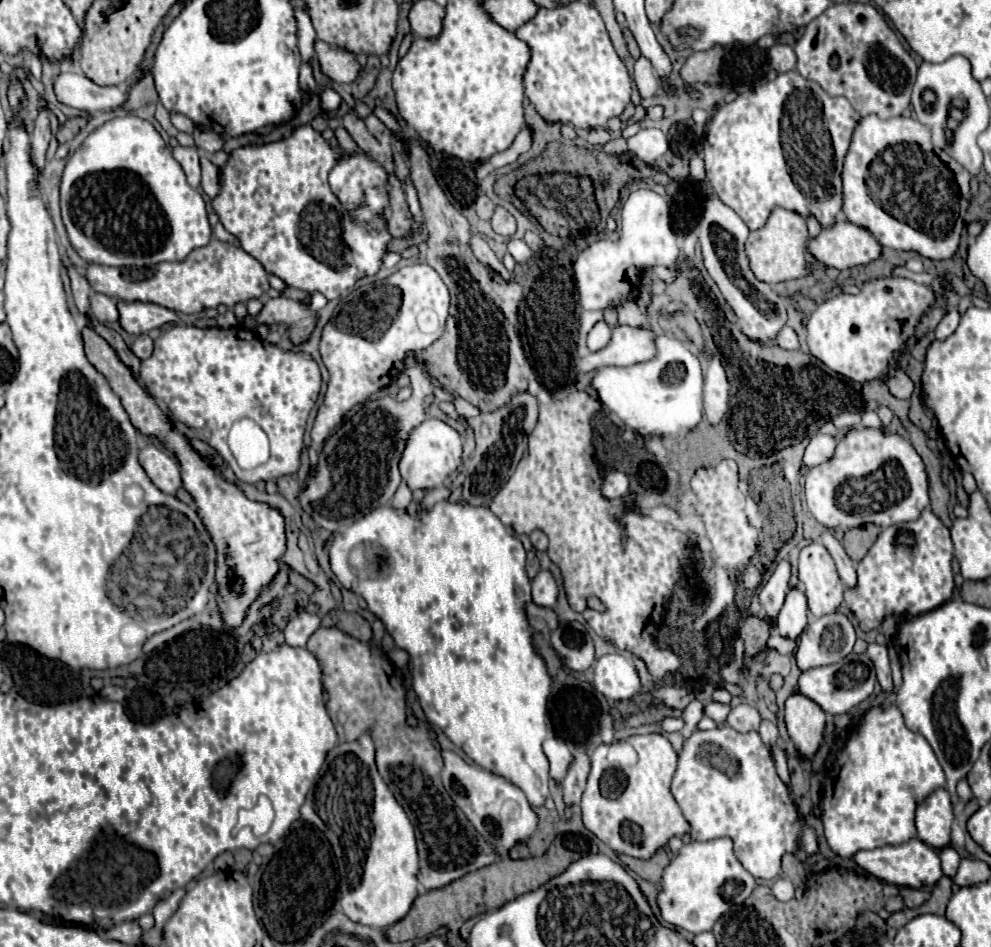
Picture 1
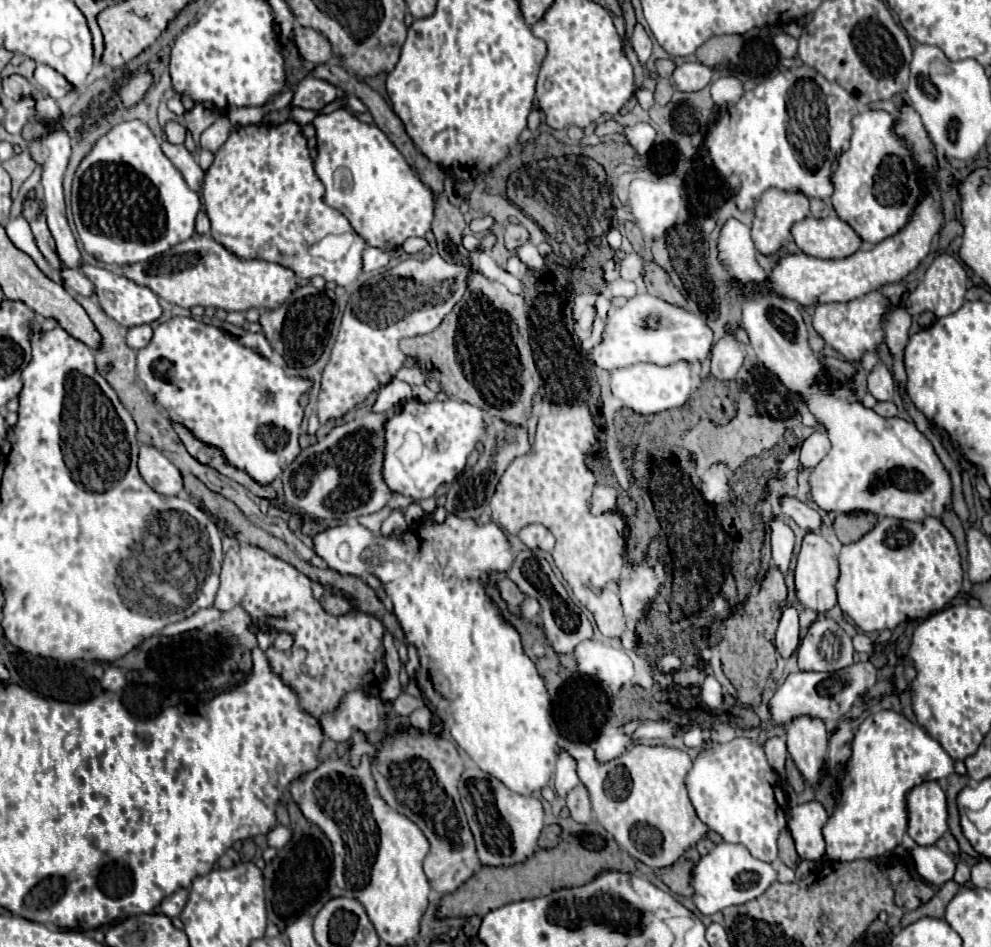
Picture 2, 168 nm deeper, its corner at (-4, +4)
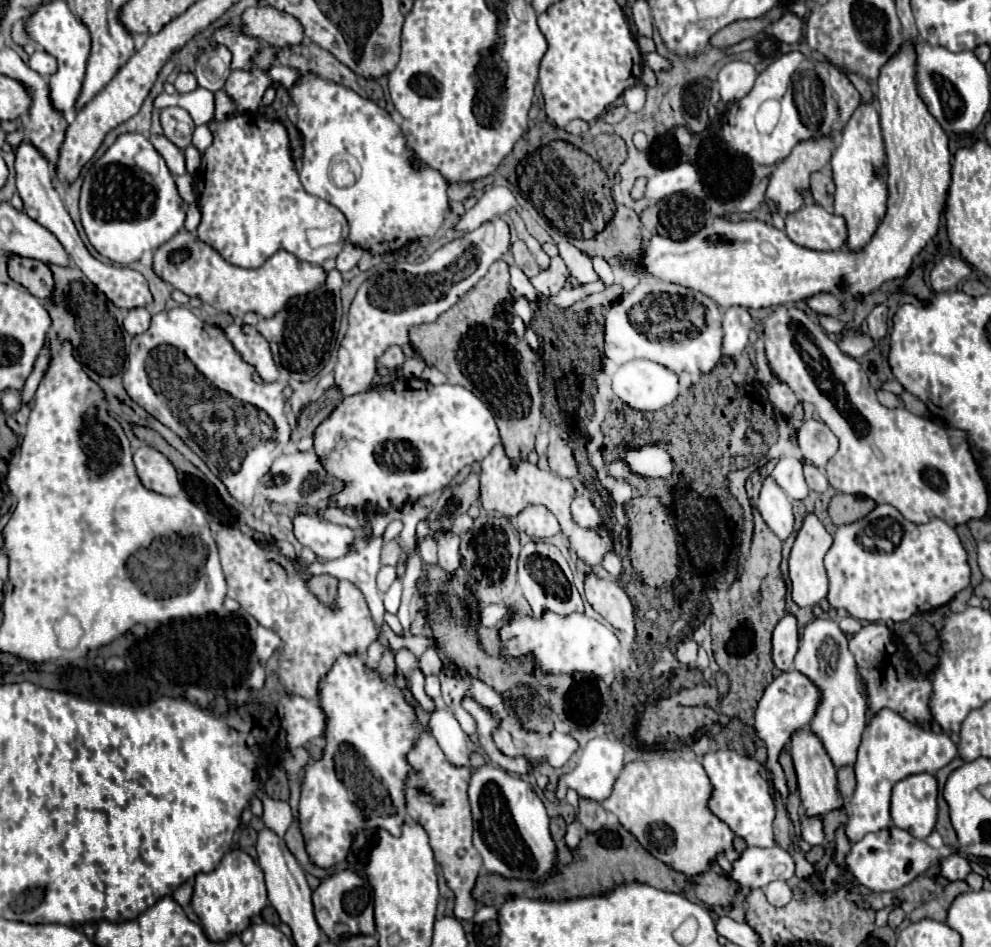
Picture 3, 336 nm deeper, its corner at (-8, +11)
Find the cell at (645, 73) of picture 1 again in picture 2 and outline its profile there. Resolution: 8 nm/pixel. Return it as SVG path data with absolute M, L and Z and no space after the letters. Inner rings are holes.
M636 24L634 28L634 34L632 34L632 48L634 52L638 54L638 60L642 64L646 64L650 60L650 54L652 54L652 42L648 38L648 34L644 32L642 24Z

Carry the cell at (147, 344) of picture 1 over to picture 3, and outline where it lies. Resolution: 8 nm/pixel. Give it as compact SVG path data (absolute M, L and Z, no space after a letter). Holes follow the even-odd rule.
M144 307L130 309L126 313L126 317L124 317L124 329L128 329L130 335L140 335L140 333L144 333L148 329L150 319L152 319L152 315Z

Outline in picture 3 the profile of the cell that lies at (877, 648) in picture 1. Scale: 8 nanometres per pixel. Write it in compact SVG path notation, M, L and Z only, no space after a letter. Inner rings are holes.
M846 615L846 617L842 617L840 621L838 621L838 625L840 625L840 629L846 633L846 635L852 635L852 633L856 633L858 629L860 629L860 621L858 619L854 619L854 617L850 617L850 615Z

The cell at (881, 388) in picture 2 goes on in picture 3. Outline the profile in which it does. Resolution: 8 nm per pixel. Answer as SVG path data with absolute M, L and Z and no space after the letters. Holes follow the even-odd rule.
M886 303L876 305L876 307L870 311L870 315L866 317L866 323L868 323L868 329L870 329L868 333L870 333L872 339L880 341L880 339L884 339L884 337L888 335L886 317L888 317L888 307L886 307Z

